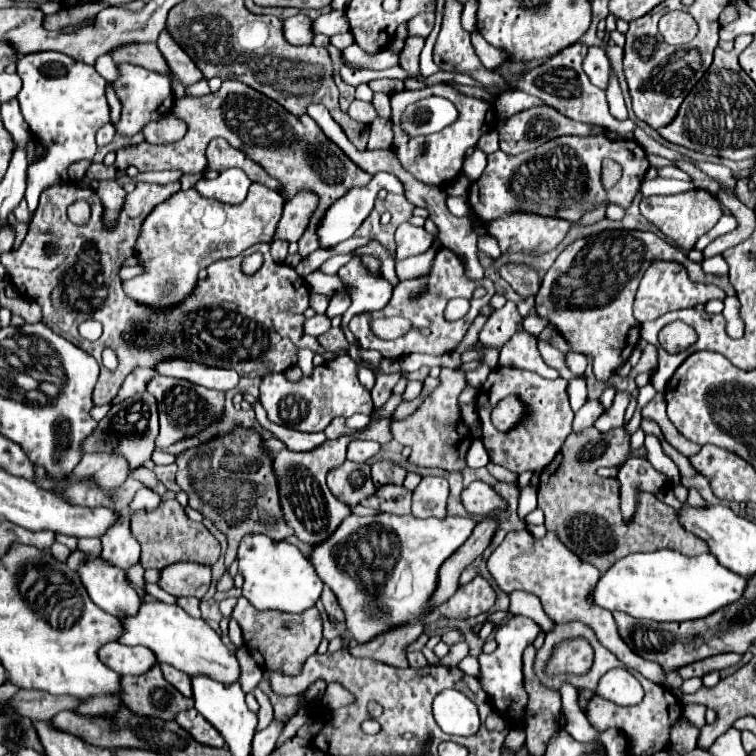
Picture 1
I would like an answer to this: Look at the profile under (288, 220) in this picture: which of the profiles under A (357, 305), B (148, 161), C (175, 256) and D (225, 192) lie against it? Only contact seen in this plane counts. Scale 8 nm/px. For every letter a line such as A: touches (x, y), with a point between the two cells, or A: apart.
A: apart
B: touches (313, 213)
C: touches (279, 219)
D: apart

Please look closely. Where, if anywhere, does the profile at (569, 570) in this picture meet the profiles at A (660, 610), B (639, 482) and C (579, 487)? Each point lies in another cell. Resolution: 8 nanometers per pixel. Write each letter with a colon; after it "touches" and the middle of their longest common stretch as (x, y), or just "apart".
A: touches (603, 608)
B: apart
C: touches (574, 552)

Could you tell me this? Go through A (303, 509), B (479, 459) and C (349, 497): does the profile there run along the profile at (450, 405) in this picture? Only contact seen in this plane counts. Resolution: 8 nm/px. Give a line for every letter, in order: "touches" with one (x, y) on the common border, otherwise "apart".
A: touches (412, 413)
B: touches (467, 453)
C: apart

